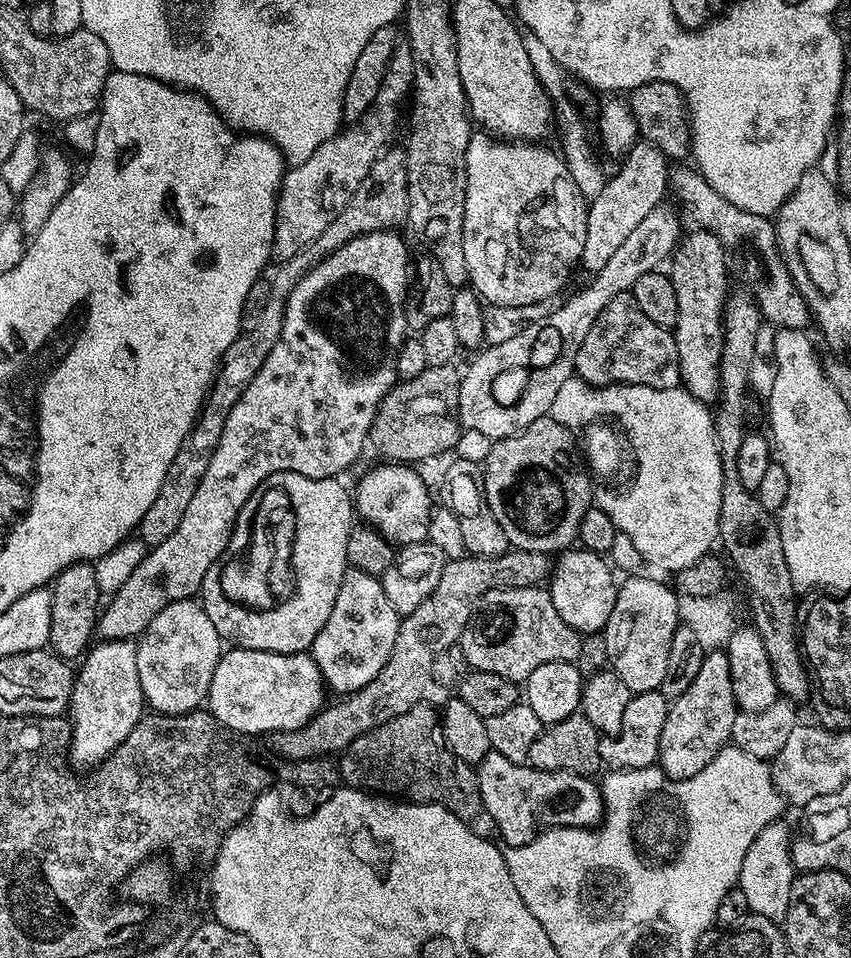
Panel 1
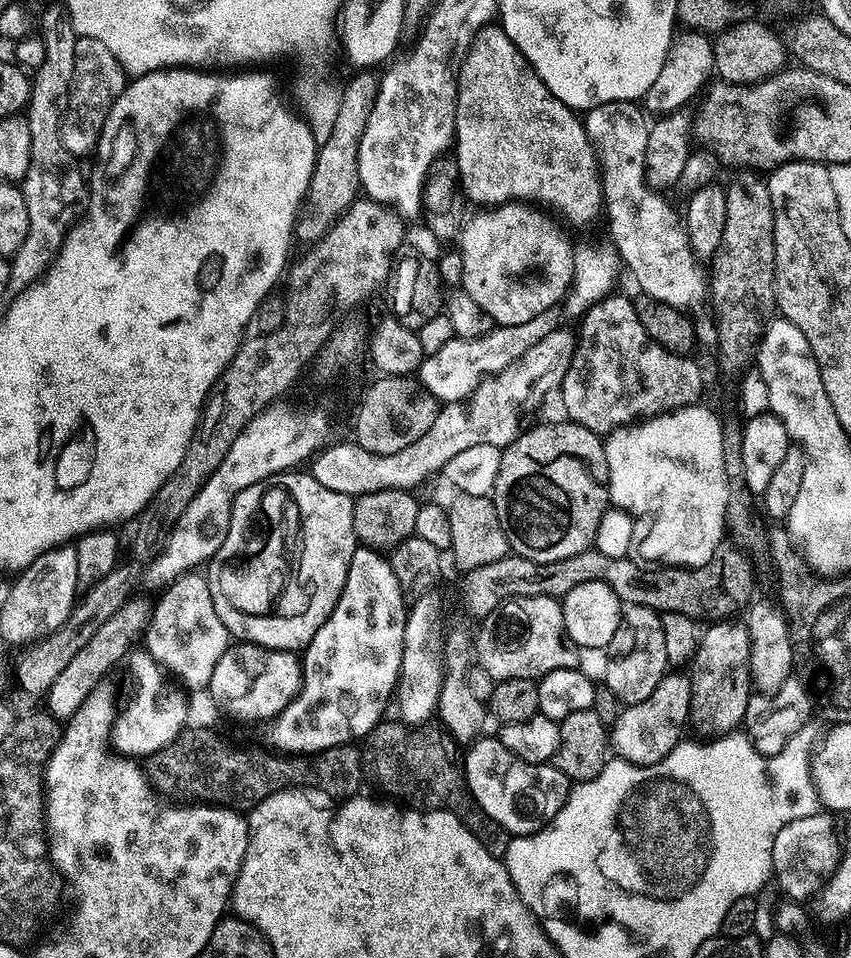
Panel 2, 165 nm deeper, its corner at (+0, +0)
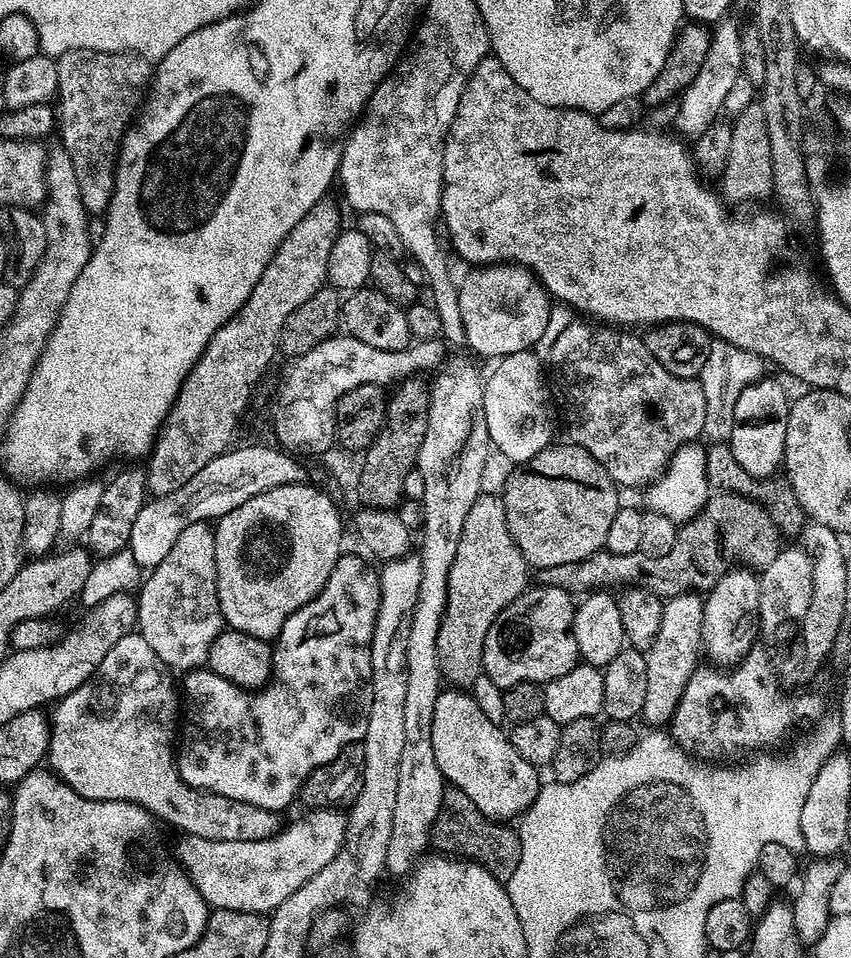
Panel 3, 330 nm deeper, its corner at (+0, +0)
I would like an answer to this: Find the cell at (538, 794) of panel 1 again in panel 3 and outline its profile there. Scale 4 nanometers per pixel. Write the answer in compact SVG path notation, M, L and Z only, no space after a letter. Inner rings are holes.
M455 686L441 691L434 704L432 741L434 760L452 788L462 790L474 806L493 822L512 822L524 815L536 801L542 787L537 765L526 762L514 750L509 733L504 732L484 713L484 708Z

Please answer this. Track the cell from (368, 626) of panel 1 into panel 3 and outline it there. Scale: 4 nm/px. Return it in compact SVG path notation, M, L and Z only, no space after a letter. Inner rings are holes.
M341 555L323 590L310 603L304 604L298 609L293 616L286 618L279 636L274 641L272 678L263 688L259 690L239 688L234 686L234 682L226 682L226 678L208 671L207 667L189 671L185 675L188 677L185 678L184 684L182 680L182 723L178 728L178 755L175 757L180 777L186 781L189 788L199 788L206 792L222 794L226 798L234 798L238 802L246 802L280 814L283 813L283 808L291 806L292 799L295 801L299 797L300 789L304 787L308 781L308 776L314 770L318 770L324 764L329 764L349 744L363 741L370 718L370 702L372 701L370 650L372 649L372 635L378 618L379 605L380 577L377 569L375 567L372 569L360 556Z

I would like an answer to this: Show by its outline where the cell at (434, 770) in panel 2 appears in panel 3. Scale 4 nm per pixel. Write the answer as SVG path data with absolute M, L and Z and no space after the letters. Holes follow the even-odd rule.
M452 788L444 797L444 805L440 807L436 825L432 827L432 844L440 847L437 849L441 853L455 854L465 860L473 860L475 864L481 864L501 882L514 878L514 870L518 870L518 862L522 858L519 831L507 823L489 820L457 788Z

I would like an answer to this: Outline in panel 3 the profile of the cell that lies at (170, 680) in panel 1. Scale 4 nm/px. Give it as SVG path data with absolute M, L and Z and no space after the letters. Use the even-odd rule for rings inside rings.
M198 523L187 526L186 530L178 535L177 542L171 547L166 558L152 568L147 576L148 581L144 580L139 585L140 596L138 595L136 600L136 619L140 636L150 642L150 650L154 650L154 654L158 654L160 661L167 664L169 669L195 670L205 667L214 638L218 638L218 634L225 627L216 593L216 533L213 525Z

